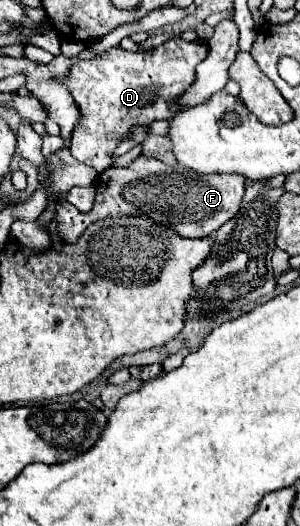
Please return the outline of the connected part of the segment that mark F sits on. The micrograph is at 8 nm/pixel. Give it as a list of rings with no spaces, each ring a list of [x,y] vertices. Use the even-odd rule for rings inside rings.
[[[139,156],[129,166],[111,166],[99,174],[97,200],[91,212],[83,214],[67,200],[57,204],[57,232],[63,242],[75,244],[85,228],[107,216],[145,216],[153,222],[169,226],[183,238],[207,238],[221,224],[229,222],[241,208],[245,178],[239,174],[197,174],[183,166],[167,166],[157,158]]]

